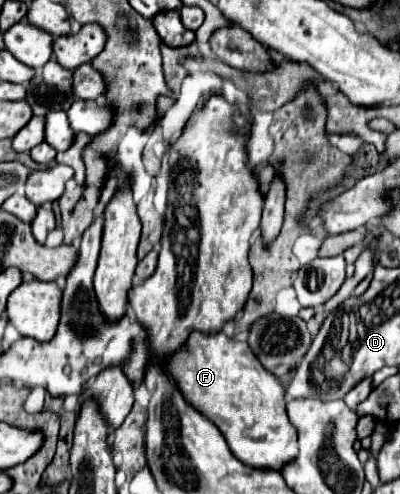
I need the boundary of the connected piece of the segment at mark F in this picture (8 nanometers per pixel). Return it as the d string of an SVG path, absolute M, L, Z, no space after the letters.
M191 333L187 345L179 351L179 355L175 353L169 361L171 363L165 363L167 371L171 371L171 375L175 377L185 399L219 427L219 431L227 439L229 449L239 461L255 469L281 471L287 463L291 463L297 457L297 431L289 423L289 417L285 411L285 389L279 383L279 379L271 375L259 363L259 359L255 359L247 343L229 339L223 333L213 333L213 335Z

